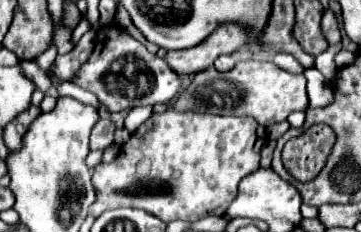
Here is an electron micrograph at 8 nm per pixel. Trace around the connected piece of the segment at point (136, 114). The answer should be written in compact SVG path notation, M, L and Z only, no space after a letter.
M140 106L130 110L124 121L124 127L129 132L134 132L152 114L152 107Z

